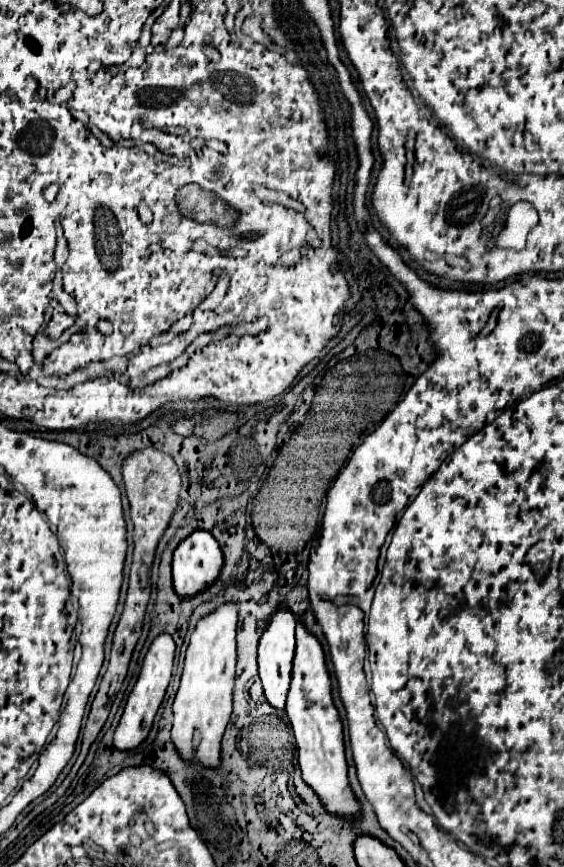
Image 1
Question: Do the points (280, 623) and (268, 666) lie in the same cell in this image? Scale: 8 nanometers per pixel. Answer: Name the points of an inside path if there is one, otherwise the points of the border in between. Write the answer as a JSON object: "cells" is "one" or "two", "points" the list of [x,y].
{"cells":"one","points":[[280,645]]}

